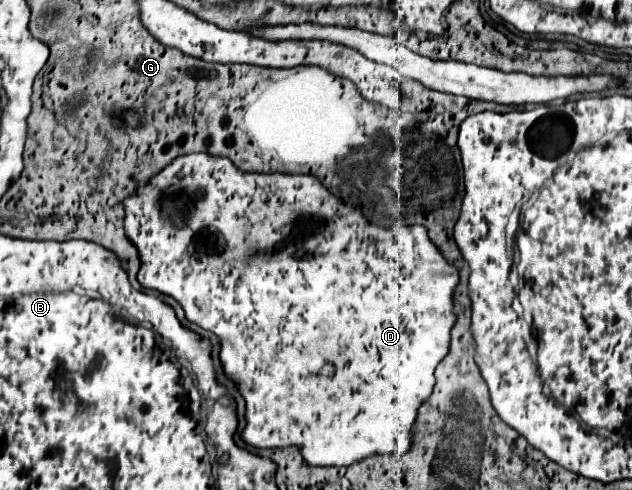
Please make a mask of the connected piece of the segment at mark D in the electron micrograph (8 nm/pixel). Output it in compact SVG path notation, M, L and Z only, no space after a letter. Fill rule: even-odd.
M188 153L188 155L176 157L176 159L174 159L170 165L166 165L160 173L156 173L146 185L138 187L138 191L136 191L134 195L130 195L130 197L124 201L124 205L126 205L124 231L126 231L126 237L130 239L130 243L136 245L138 255L140 255L140 263L142 263L142 265L140 265L140 271L138 271L138 281L140 281L140 285L142 285L144 289L156 289L156 291L160 291L160 293L164 293L164 295L174 297L174 299L182 305L182 309L184 309L184 313L186 313L186 319L188 319L190 323L194 323L194 325L198 325L198 327L202 327L202 329L206 329L206 331L212 331L212 333L220 339L220 361L222 361L222 367L224 367L226 375L235 382L238 391L242 393L242 397L246 399L246 429L244 429L242 435L240 435L244 443L252 445L252 447L260 447L260 449L262 449L262 447L268 447L268 449L300 447L300 455L304 457L304 465L308 465L308 467L350 467L350 465L354 465L354 463L358 463L358 461L362 461L362 459L366 459L366 457L372 457L372 455L406 453L408 449L412 449L412 435L414 435L414 433L412 433L412 425L416 425L418 409L420 409L420 405L432 395L432 389L434 389L434 383L436 383L436 377L434 377L436 365L448 355L450 331L452 331L452 325L456 323L456 313L454 313L454 289L456 289L456 285L460 283L458 269L446 261L446 257L440 253L440 249L438 249L436 245L432 245L432 239L430 239L430 235L428 235L428 229L424 229L424 225L398 225L398 227L392 227L392 229L388 229L388 227L378 227L378 225L370 223L370 221L364 217L362 211L358 211L358 209L346 205L340 197L336 197L334 193L330 193L330 191L320 183L320 179L316 179L316 177L312 177L312 175L248 173L248 171L240 171L228 157L214 157L214 155L210 155L210 153ZM170 185L180 185L180 187L184 187L184 189L188 191L190 199L194 201L194 211L188 215L186 227L182 227L182 229L176 229L174 223L166 221L166 219L162 217L162 213L160 213L158 199L160 199L162 191L164 191L166 187L170 187ZM394 281L402 281L402 285L408 289L408 295L410 295L410 297L416 295L416 307L412 307L412 305L408 303L408 295L406 295L406 293L400 293L400 295L394 293ZM326 363L334 363L334 365L336 365L336 369L338 369L338 371L336 371L336 377L324 377L324 375L320 375L320 369L322 369Z

